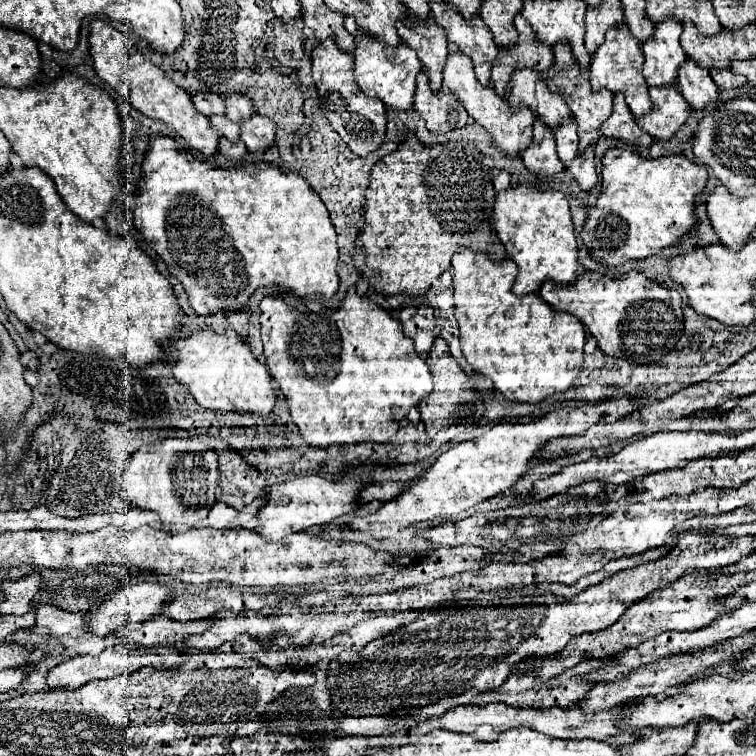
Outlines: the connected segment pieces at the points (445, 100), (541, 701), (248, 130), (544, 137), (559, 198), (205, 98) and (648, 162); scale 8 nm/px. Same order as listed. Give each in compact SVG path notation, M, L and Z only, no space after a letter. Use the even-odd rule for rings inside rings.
M425 71L417 77L415 109L427 121L427 129L431 133L447 133L469 123L467 111L449 89L439 89L437 93L431 91Z
M529 671L527 675L517 675L513 673L501 687L490 691L490 702L501 702L511 707L533 707L533 709L547 709L547 707L565 707L569 709L573 703L577 703L587 691L589 691L589 683L583 677L567 677L567 675L559 675L553 679L539 679L533 671Z
M253 115L241 123L241 139L247 145L247 151L265 151L273 145L275 139L275 125L271 119L263 115Z
M537 117L533 123L533 141L521 153L525 167L537 175L555 175L563 169L555 149L555 137L551 129Z
M525 185L509 187L495 195L493 225L497 237L507 249L507 255L519 267L513 285L515 295L537 293L541 283L547 279L557 283L571 283L579 275L577 241L573 233L569 203L563 191L539 191Z
M207 91L207 93L197 93L195 97L193 97L193 105L203 113L203 115L223 115L225 113L225 103L223 103L223 99L221 99L221 95L217 95L217 93L211 93L211 91Z
M609 149L603 155L603 179L601 193L595 205L589 209L581 239L591 253L591 257L607 267L619 267L631 259L643 259L667 245L673 245L681 235L693 229L695 225L695 197L705 189L707 169L689 161L683 155L669 155L657 159L643 159L631 149Z

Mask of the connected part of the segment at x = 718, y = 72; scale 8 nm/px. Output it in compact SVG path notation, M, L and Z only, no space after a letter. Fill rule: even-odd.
M711 69L711 77L717 83L719 89L733 89L733 87L743 87L747 79L743 75L737 75L729 69Z

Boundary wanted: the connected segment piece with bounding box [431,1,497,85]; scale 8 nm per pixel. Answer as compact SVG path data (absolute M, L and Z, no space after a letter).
M447 1L431 3L431 17L439 25L443 25L449 43L457 45L459 51L467 53L473 59L477 79L487 85L489 71L497 55L497 45L493 41L493 33L487 29L487 25L483 25L483 19L465 19L463 15L459 15L459 9L455 9Z

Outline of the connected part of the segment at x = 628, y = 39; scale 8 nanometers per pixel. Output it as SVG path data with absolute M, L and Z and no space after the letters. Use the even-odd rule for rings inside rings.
M621 25L619 29L611 29L605 35L603 45L595 51L591 59L591 87L593 89L611 89L613 93L621 91L625 95L625 101L635 117L647 115L651 111L651 101L647 93L647 83L643 81L641 75L641 65L643 65L643 53L641 53L641 43L629 33L627 25Z

